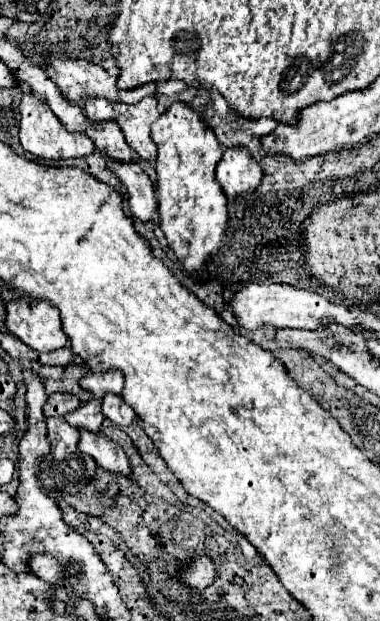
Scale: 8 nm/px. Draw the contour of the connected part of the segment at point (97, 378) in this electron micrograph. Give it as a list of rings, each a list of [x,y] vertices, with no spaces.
[[[106,371],[106,373],[86,373],[80,379],[80,387],[94,393],[94,395],[104,395],[104,393],[114,393],[120,395],[124,387],[124,377],[118,371]]]

